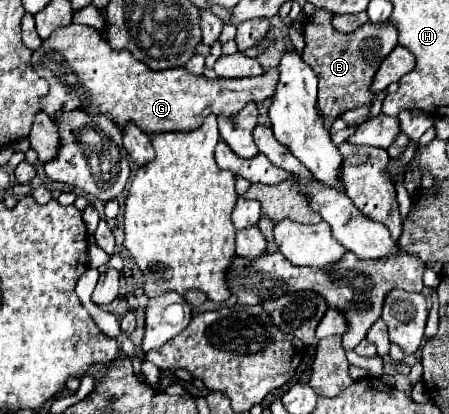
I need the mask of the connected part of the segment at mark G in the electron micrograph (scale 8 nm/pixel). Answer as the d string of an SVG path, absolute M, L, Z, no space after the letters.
M76 23L56 29L42 47L32 53L32 65L50 83L48 95L42 97L42 109L50 117L74 109L90 111L92 115L100 111L106 113L120 131L128 123L134 123L146 135L166 131L188 133L198 129L208 115L234 117L246 103L260 103L274 97L274 85L278 85L276 69L242 79L206 79L188 73L184 67L152 71L142 61L134 59L128 49L116 51L102 33Z

